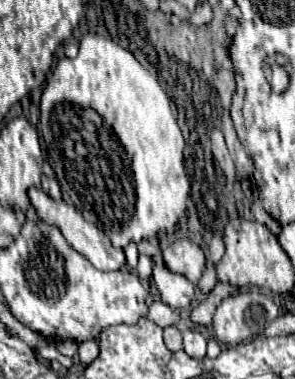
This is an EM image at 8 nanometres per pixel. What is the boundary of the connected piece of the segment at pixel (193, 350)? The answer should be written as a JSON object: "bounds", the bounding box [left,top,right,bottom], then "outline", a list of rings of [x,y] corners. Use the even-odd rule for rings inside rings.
{"bounds":[183,330,207,358],"outline":[[[187,330],[183,334],[183,348],[189,358],[203,358],[207,350],[207,340],[197,330]]]}

